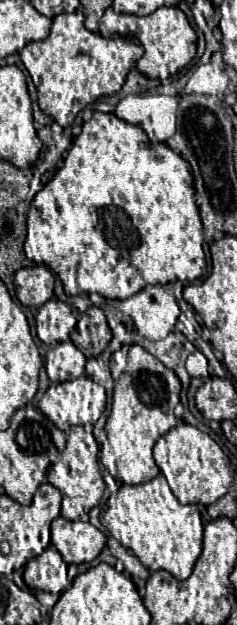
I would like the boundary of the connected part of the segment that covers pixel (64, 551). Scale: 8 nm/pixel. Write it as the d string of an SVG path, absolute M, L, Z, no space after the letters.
M58 516L52 522L52 544L66 564L82 564L94 560L106 546L106 536L90 522L66 520Z

